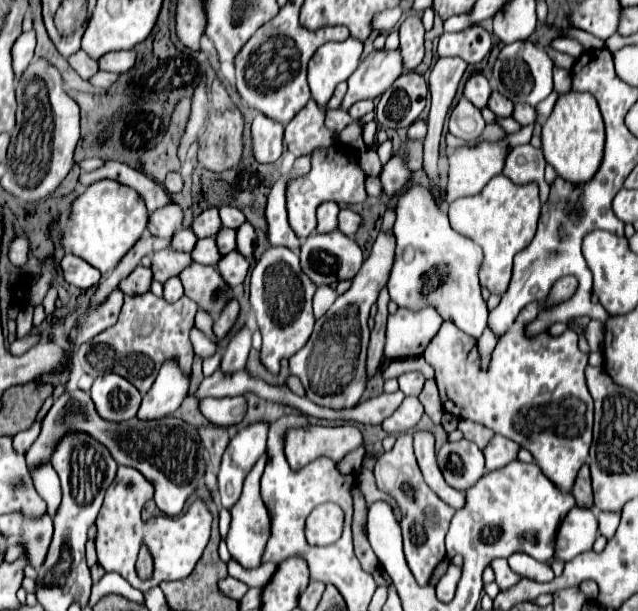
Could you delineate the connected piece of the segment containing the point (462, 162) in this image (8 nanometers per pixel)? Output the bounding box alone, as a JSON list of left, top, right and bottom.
[445,125,533,203]

